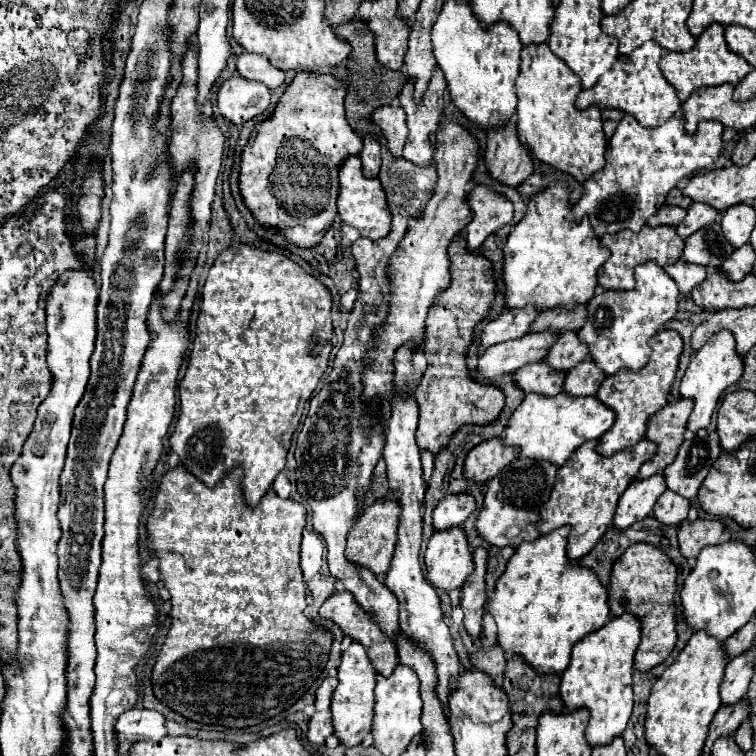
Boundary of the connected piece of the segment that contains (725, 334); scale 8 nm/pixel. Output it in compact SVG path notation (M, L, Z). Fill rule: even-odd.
M722 330L718 334L714 334L692 358L682 382L680 382L680 398L690 398L694 400L694 410L688 418L688 430L690 432L698 432L702 428L706 428L710 424L712 412L718 406L720 396L724 394L724 390L732 384L736 384L740 380L740 374L744 372L744 362L742 358L736 354L736 342L732 338L732 332Z

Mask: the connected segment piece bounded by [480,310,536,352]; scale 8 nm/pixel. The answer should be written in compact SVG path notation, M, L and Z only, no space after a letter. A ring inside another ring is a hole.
M516 310L516 314L500 314L496 320L488 322L480 332L480 352L508 340L522 338L528 334L528 326L532 324L532 310Z

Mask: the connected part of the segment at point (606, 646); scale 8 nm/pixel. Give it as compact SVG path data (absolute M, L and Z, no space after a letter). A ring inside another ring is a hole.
M624 614L620 618L612 618L606 626L588 634L588 638L580 640L572 650L570 666L564 670L560 682L560 698L568 712L588 708L590 722L586 726L586 742L592 748L610 744L616 736L622 736L622 732L626 730L626 724L632 714L632 672L634 672L632 664L638 644L640 644L640 622L636 622L636 618L632 618L630 614Z

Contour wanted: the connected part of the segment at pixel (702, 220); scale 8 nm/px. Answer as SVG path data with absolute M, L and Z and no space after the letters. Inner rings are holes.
M694 202L688 208L686 218L676 226L676 232L680 234L680 238L688 238L690 234L694 234L696 230L700 230L702 226L708 226L708 222L716 220L716 210L712 210L712 206L704 206L700 202Z

